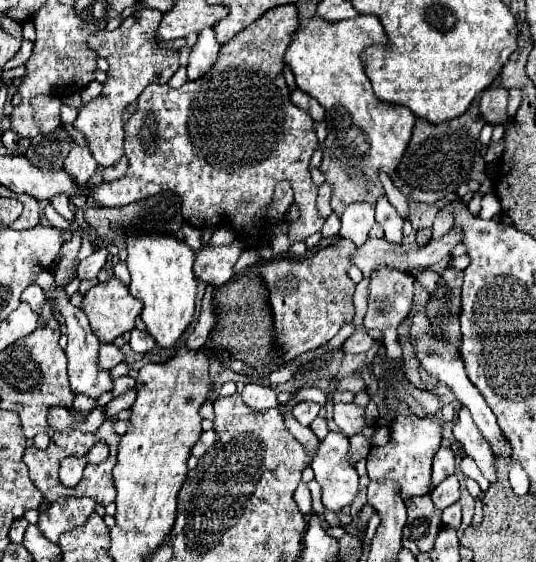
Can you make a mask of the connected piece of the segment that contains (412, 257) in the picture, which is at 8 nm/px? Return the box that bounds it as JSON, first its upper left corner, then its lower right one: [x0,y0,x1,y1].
[352,228,460,324]

